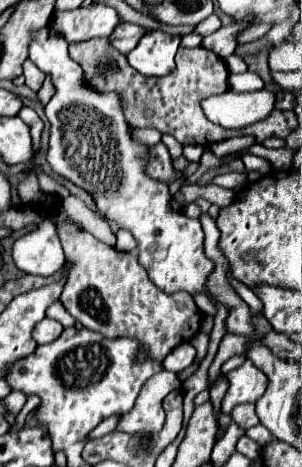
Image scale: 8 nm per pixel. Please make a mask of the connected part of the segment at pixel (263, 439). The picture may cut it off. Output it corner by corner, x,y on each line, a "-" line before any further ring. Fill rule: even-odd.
263,425
251,427
251,429
247,431
247,435
249,435
253,441
257,441
261,447
267,447
267,445
271,445
271,443
277,441
277,439
271,435
271,431
267,431
267,427
263,427

